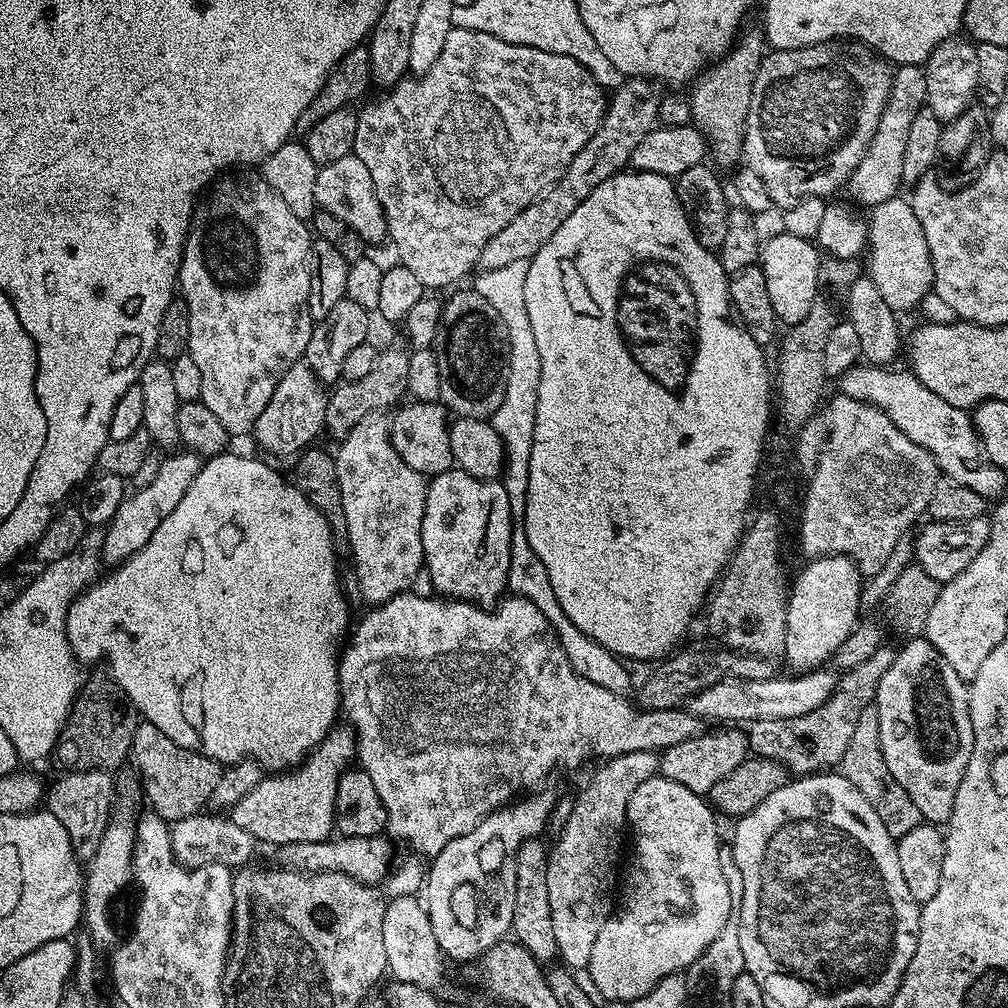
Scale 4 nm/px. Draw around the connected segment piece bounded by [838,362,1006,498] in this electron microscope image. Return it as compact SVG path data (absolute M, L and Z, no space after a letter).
M867 362L855 368L847 368L838 378L839 395L882 409L890 422L894 422L894 426L898 426L898 430L902 430L910 442L918 442L918 446L925 448L936 460L941 473L954 478L954 482L970 486L974 494L985 498L998 498L1002 495L1006 491L1006 473L989 462L971 415L963 408L950 406L946 398L938 398L938 394L922 386L922 382L918 382L911 371L891 372L892 370L888 366L873 366Z

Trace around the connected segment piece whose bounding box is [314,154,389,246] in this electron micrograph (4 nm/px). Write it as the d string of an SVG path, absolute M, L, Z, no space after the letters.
M355 154L323 165L316 174L314 194L317 205L323 211L334 214L334 218L346 222L350 230L354 230L364 239L365 245L380 244L389 239L388 223L378 202L370 170L366 170L366 165Z

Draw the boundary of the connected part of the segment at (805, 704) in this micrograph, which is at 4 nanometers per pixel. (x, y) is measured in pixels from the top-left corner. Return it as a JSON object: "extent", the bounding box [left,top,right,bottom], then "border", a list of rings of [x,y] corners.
{"extent":[687,670,837,722],"border":[[[813,670],[799,674],[784,676],[777,674],[765,680],[723,680],[687,701],[687,711],[693,712],[703,721],[716,722],[751,722],[753,720],[781,720],[808,714],[810,710],[818,710],[832,697],[836,691],[837,673]]]}

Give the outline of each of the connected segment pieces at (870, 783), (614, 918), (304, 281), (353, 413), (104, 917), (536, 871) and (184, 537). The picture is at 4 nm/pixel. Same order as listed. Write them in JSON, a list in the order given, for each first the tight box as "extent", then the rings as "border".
[{"extent":[838,706,922,838],"border":[[[869,706],[862,718],[858,718],[854,734],[850,737],[850,746],[846,746],[846,754],[842,754],[840,759],[838,772],[858,786],[858,791],[865,796],[866,802],[870,802],[870,806],[874,806],[878,818],[882,818],[882,826],[886,826],[893,838],[909,834],[910,830],[922,823],[918,806],[914,806],[910,794],[898,786],[898,778],[894,778],[894,774],[890,774],[890,766],[886,766],[886,758],[882,754],[882,729],[878,727],[875,707]]]},{"extent":[586,774,734,1002],"border":[[[659,774],[651,776],[648,780],[643,780],[634,790],[634,794],[630,794],[626,828],[630,833],[630,844],[632,840],[632,861],[628,864],[628,873],[625,876],[623,873],[622,876],[622,887],[618,892],[619,907],[615,909],[613,915],[609,916],[602,926],[602,930],[598,930],[598,938],[594,941],[594,950],[590,954],[590,962],[586,969],[586,975],[592,979],[593,985],[591,984],[591,987],[593,989],[596,987],[604,1000],[625,1002],[636,1000],[652,989],[662,978],[683,973],[704,953],[706,946],[710,946],[710,942],[714,942],[714,938],[718,938],[718,934],[722,934],[726,922],[733,919],[734,902],[730,898],[730,886],[726,886],[726,874],[722,874],[722,862],[720,861],[722,841],[720,841],[720,832],[716,829],[716,819],[718,819],[717,813],[701,793],[686,790],[686,786],[682,786],[678,782],[670,782],[670,778]]]},{"extent":[178,170,314,437],"border":[[[244,170],[241,176],[224,174],[219,177],[203,193],[202,199],[192,209],[192,221],[188,227],[188,234],[184,238],[184,253],[180,259],[180,274],[178,277],[178,292],[186,302],[190,314],[190,338],[188,339],[187,355],[194,358],[198,370],[202,373],[202,394],[199,403],[206,405],[222,426],[233,437],[240,436],[243,432],[251,433],[258,422],[258,414],[266,410],[266,402],[270,402],[278,382],[282,382],[282,374],[290,370],[303,357],[306,346],[310,346],[314,321],[308,309],[310,298],[310,274],[308,273],[308,245],[310,243],[310,228],[305,221],[292,213],[290,206],[278,198],[276,191],[265,182],[263,175],[251,176],[251,171]]]},{"extent":[324,348,408,438],"border":[[[388,348],[379,353],[374,362],[374,370],[366,374],[366,378],[347,381],[343,385],[344,392],[332,392],[328,397],[324,427],[327,435],[343,438],[354,430],[362,421],[369,419],[373,414],[380,414],[383,408],[390,404],[395,405],[401,395],[408,391],[408,352],[400,348]]]},{"extent":[83,779,138,949],"border":[[[135,779],[124,784],[125,792],[118,796],[118,807],[113,811],[106,830],[102,834],[102,842],[98,842],[98,854],[87,861],[84,878],[84,914],[83,927],[88,927],[87,939],[91,940],[97,949],[111,949],[117,943],[118,935],[112,929],[112,912],[108,907],[112,899],[123,890],[133,879],[132,855],[136,849],[136,826],[138,811],[136,812],[136,796],[138,800],[138,784]]]},{"extent":[511,838,558,962],"border":[[[533,838],[518,846],[511,935],[535,960],[547,962],[557,959],[558,942],[554,942],[554,921],[550,918],[550,898],[546,894],[546,866],[550,848],[542,841],[543,839]]]},{"extent":[66,455,349,773],"border":[[[228,455],[205,459],[198,478],[190,482],[190,490],[186,490],[182,502],[178,502],[178,506],[163,519],[146,546],[123,564],[115,565],[104,581],[93,583],[76,597],[66,614],[66,631],[77,661],[87,666],[104,655],[108,659],[107,671],[127,696],[128,703],[143,719],[158,726],[166,738],[178,742],[178,746],[186,750],[206,754],[222,766],[237,764],[247,758],[256,760],[265,770],[278,773],[297,767],[319,746],[322,738],[326,738],[341,715],[338,653],[349,631],[348,600],[340,589],[340,576],[336,573],[338,553],[324,515],[301,494],[295,483],[288,481],[287,484],[270,465],[248,456]]]}]

